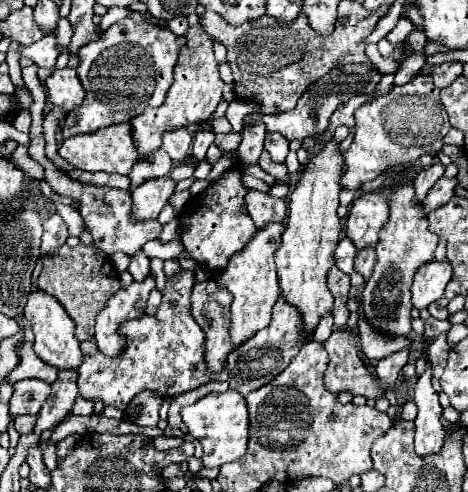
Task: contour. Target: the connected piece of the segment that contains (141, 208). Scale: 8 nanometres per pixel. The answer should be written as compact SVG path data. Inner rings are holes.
M170 176L152 178L132 192L132 220L158 218L162 206L174 192L176 182Z

